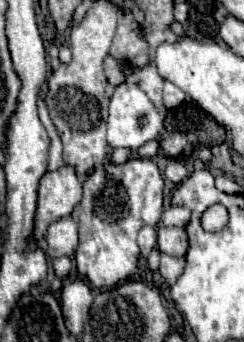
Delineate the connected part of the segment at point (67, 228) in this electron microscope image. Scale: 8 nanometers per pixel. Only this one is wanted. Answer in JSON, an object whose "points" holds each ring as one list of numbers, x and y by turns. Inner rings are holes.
{"points":[[67,216,49,226,49,232,45,236,47,240,47,254,51,258,71,256,77,248,77,224]]}

